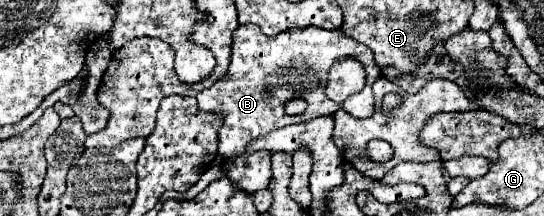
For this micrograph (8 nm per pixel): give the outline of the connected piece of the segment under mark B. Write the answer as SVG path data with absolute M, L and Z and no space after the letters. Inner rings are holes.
M240 25L232 33L232 57L228 71L210 89L196 95L202 111L216 111L224 117L224 125L218 131L218 153L224 159L232 159L242 155L244 147L252 139L264 137L278 127L334 115L338 107L324 95L324 83L328 81L330 67L346 57L354 57L364 65L366 89L348 97L342 107L354 117L370 117L374 113L372 83L382 75L382 71L366 45L346 37L342 31L306 27L266 37L256 25ZM296 97L302 97L308 103L306 111L302 115L286 115L284 105Z

